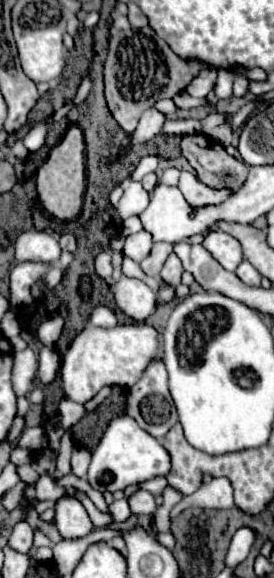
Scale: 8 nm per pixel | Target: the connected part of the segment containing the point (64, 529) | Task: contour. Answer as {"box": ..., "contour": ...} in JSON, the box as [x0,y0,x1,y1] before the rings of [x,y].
{"box":[53,495,93,539],"contour":[[[69,495],[59,497],[53,511],[55,511],[55,527],[63,539],[85,537],[93,527],[85,507],[75,497]]]}

